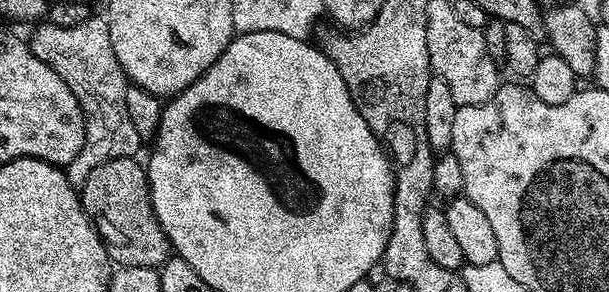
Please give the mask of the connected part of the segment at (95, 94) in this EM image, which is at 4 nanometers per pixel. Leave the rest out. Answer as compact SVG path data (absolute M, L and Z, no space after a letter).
M90 17L77 25L62 27L43 21L29 38L31 52L69 89L73 89L73 97L83 110L85 129L85 145L77 157L67 164L65 174L72 187L82 188L83 182L97 169L97 165L105 165L110 159L130 159L138 156L141 140L133 124L129 121L128 110L125 109L125 93L129 80L124 75L117 61L117 53L113 53L113 41L109 41L109 25L106 18Z

